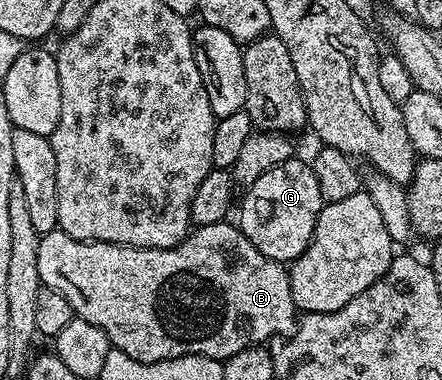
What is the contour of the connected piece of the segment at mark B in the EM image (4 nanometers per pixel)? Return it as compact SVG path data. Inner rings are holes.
M225 220L213 226L196 226L184 241L170 248L83 242L57 228L40 236L38 276L43 285L66 296L75 317L102 328L109 343L134 360L161 362L191 354L227 360L248 346L295 334L298 321L288 270L262 256L239 225L230 223Z

